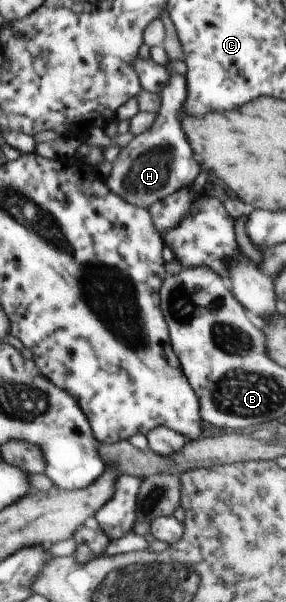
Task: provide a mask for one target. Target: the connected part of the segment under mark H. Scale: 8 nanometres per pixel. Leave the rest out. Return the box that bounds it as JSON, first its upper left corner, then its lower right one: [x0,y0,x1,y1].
[101,69,199,209]

